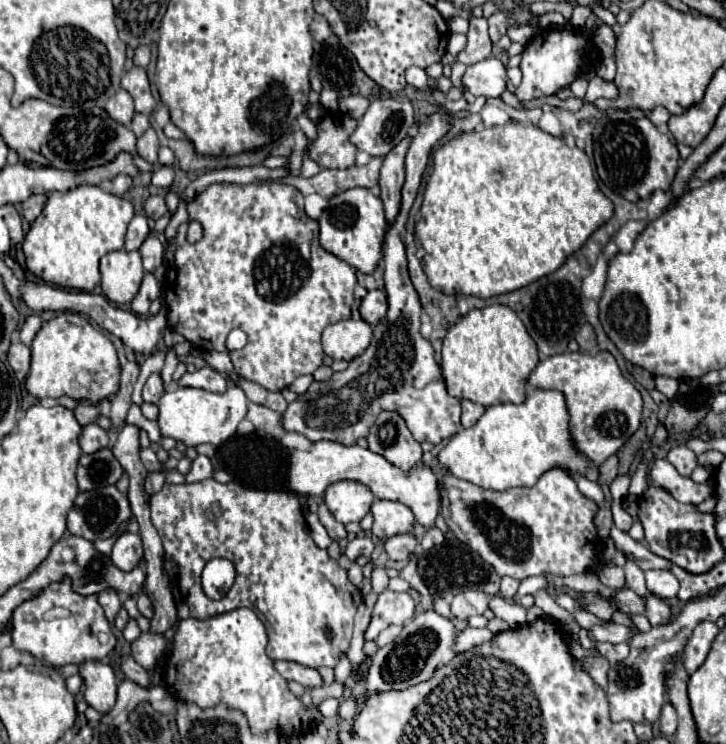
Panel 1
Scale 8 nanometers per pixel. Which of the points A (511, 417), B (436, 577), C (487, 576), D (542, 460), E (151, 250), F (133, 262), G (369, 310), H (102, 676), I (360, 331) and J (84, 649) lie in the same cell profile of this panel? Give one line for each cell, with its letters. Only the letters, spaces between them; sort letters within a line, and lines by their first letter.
A D
B C
E
F
G
H
I
J

